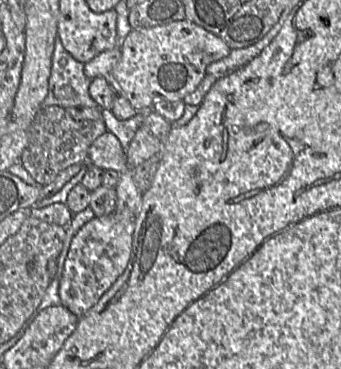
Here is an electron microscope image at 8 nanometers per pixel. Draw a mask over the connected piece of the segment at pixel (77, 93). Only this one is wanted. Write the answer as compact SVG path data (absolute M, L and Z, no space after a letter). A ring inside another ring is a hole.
M56 38L55 49L52 56L51 75L48 82L48 94L43 101L45 106L60 106L64 109L81 106L93 109L101 108L90 96L89 85L92 79L84 73L84 63L74 59L63 47L61 40ZM61 86L70 86L74 91L74 97L69 99L57 99L54 90Z

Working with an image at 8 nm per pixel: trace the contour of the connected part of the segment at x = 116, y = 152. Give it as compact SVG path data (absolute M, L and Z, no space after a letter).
M108 131L92 143L87 161L101 170L115 170L119 173L130 168L126 160L126 150L122 148L118 138Z

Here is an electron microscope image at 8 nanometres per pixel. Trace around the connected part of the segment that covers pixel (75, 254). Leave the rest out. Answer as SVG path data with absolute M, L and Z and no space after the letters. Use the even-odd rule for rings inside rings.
M118 213L94 217L72 238L59 278L61 304L78 317L87 313L123 273L130 259L135 219Z

